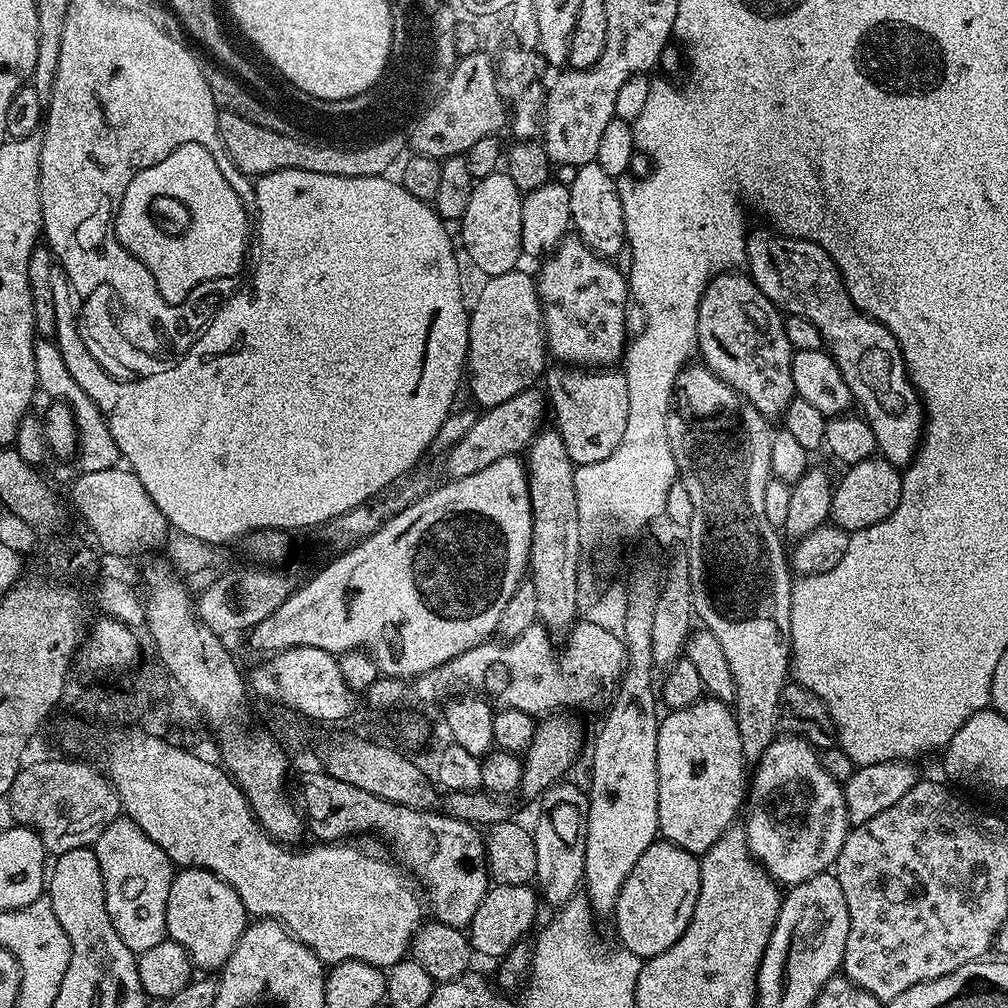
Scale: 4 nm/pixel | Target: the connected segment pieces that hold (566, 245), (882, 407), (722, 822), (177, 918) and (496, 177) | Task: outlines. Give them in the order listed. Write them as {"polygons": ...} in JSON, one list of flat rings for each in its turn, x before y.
{"polygons":[[[580,238,561,240,541,264,544,265,540,273,535,273,534,279,543,309,544,339,551,359,564,366,579,366,589,370,604,370,615,365,612,363,615,360,617,363,623,357,630,340,630,336,627,336,630,285,625,273,619,272,612,262,589,249]],[[764,228,758,229,757,232,749,231,747,271,762,290,762,294,766,294,766,298,770,298,777,308,785,313,806,318,814,322,814,326,818,326,827,351,836,359,838,370,842,370,842,378,846,378,846,386,850,386,853,401,858,408,860,404,859,411,867,420,870,430,874,430,879,455,895,466,911,464,916,449,920,447,926,417,916,388,908,379,904,356,900,352,894,334,890,334,885,324,878,323,856,307,846,290,844,279,840,277,840,271,837,270,830,254,822,250,822,246,809,240,797,240,785,236,776,230,771,231,767,232]],[[702,698,685,708,678,708,667,713,668,717,660,720,660,729,658,730,658,826,659,835,667,840,669,844,676,844,682,850,693,854,703,854,722,838,722,834,727,828,733,827,737,823,736,815,741,815,742,805,746,800,746,772,744,776,744,767,746,761,742,754,742,738,738,738,738,726,736,725,736,713,727,704,720,700,711,698]],[[182,868,173,875,170,894,166,898,166,936,184,947,197,969,223,968,249,923,250,917,242,906,242,898,238,898,236,891,221,876,216,876,205,868]],[[507,171,481,176,472,185,470,202,458,221,460,240,472,264,485,277,506,274,522,260,522,193,510,182]]]}

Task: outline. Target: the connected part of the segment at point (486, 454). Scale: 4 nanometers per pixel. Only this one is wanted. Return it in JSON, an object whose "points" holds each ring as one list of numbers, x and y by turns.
{"points":[[530,387,520,394,495,405,485,408,463,429,460,441,448,452,444,460,445,477,448,480,466,478,470,474,478,474,478,470,486,470,490,462,498,462,498,458,515,456,523,453,531,444,537,432,541,431,546,416,546,396,543,391,536,392,535,387]]}

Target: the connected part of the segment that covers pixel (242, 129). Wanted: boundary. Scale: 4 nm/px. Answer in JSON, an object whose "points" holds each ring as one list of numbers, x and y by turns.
{"points":[[223,113,220,122,224,137,222,142,238,170,247,176,259,178,270,174,274,170,310,170,314,174,334,174,335,176,382,176,388,167,400,156,400,140,392,136,389,140,373,139,370,144,359,152,335,152,332,149,309,148,304,144,296,144,295,140,287,140,282,136,275,136,271,132,263,132,260,128,244,120]]}

